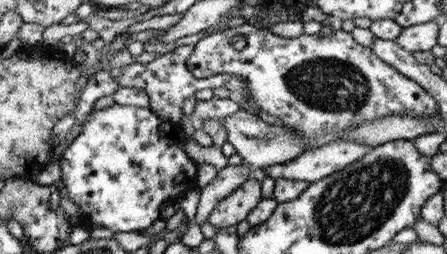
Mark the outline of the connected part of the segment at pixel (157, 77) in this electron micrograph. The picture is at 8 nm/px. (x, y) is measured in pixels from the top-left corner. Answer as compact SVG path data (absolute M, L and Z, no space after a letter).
M180 45L177 47L169 47L165 51L147 64L140 64L133 62L129 64L127 69L121 70L121 74L115 78L118 88L133 87L139 90L143 90L149 98L149 109L161 120L171 121L172 123L178 123L182 116L181 108L183 100L189 96L194 95L195 92L202 89L217 89L223 87L232 93L232 97L239 109L246 112L255 113L254 107L249 107L245 95L243 95L243 81L239 76L229 73L217 73L217 75L211 75L204 77L203 79L195 79L190 74L190 71L185 67L184 59L191 54L193 45Z

